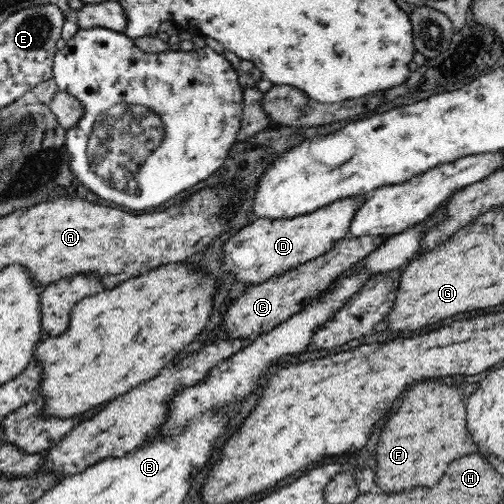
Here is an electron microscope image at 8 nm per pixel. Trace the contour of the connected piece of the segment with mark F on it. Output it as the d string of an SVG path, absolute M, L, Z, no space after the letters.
M424 381L424 384L418 384L418 386L414 386L412 390L406 392L406 398L402 400L398 412L382 428L380 442L377 444L379 469L376 480L381 492L392 493L412 489L416 486L436 486L445 473L446 467L452 461L458 460L462 456L480 452L479 446L473 441L466 428L467 401L464 398L464 388L458 390L454 384L450 383Z

